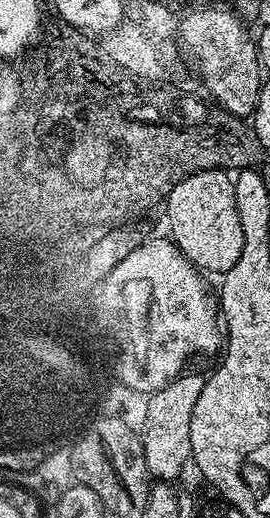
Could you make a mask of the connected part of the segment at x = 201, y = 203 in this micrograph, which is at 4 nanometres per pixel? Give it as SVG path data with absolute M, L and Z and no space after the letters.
M208 169L185 177L170 190L167 208L172 243L201 273L223 274L238 262L238 254L242 254L242 222L238 218L236 185L227 171Z

